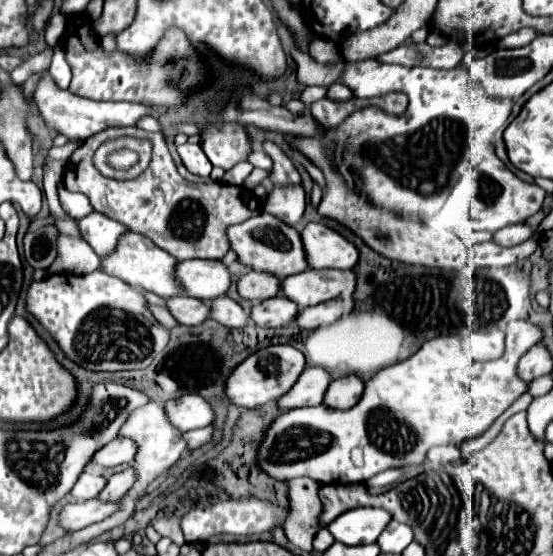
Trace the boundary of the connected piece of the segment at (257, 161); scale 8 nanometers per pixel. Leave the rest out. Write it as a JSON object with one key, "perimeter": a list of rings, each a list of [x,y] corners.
{"perimeter":[[[253,151],[253,153],[247,157],[247,161],[249,161],[253,167],[261,167],[261,169],[267,169],[267,171],[271,171],[271,167],[273,167],[273,161],[271,161],[271,157],[269,157],[265,151]]]}

